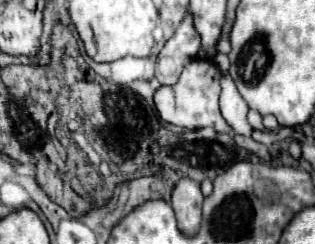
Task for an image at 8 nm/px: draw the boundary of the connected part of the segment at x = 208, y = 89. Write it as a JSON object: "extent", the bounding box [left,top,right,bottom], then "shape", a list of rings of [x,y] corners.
{"extent":[154,59,230,133],"shape":[[[192,59],[176,85],[170,87],[160,87],[154,95],[156,109],[160,117],[172,125],[180,125],[186,129],[200,129],[200,127],[214,127],[218,133],[228,133],[230,127],[222,119],[220,109],[218,109],[218,95],[220,95],[220,71],[210,59]]]}

